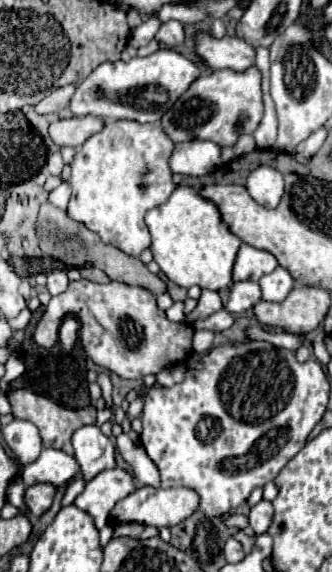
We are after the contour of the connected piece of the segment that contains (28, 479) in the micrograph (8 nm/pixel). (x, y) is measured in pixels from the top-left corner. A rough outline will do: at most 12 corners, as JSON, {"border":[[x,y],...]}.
{"border":[[43,448],[23,468],[25,486],[39,482],[61,486],[79,474],[73,456]]}

